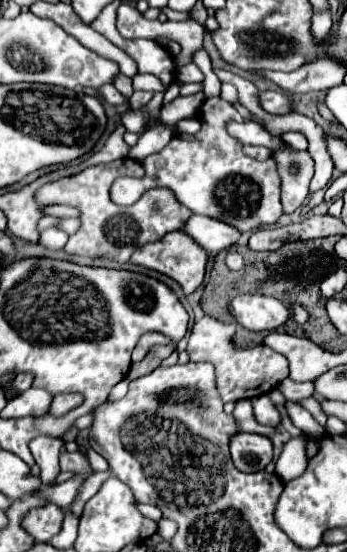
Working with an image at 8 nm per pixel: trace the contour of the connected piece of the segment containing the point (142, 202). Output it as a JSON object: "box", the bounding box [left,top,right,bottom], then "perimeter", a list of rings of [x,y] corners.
{"box":[34,158,190,262],"perimeter":[[[122,158],[108,164],[96,164],[90,168],[84,168],[82,172],[74,176],[60,178],[56,182],[44,184],[34,192],[34,198],[38,204],[68,204],[80,210],[80,228],[74,236],[68,238],[64,252],[76,254],[76,256],[88,256],[88,258],[110,258],[116,262],[126,262],[136,246],[156,242],[168,232],[180,230],[184,222],[190,216],[190,210],[186,210],[182,204],[176,202],[174,194],[166,188],[152,188],[146,190],[140,200],[132,206],[118,206],[110,200],[110,186],[120,176],[132,176],[142,178],[144,168],[140,162]]]}

